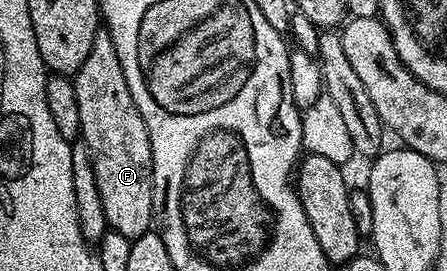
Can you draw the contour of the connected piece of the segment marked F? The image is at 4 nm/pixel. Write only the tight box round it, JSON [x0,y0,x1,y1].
[72,31,155,241]

